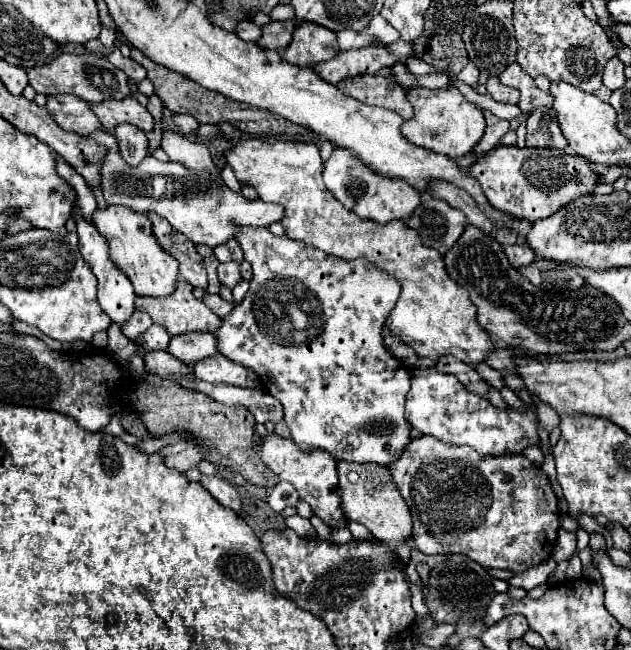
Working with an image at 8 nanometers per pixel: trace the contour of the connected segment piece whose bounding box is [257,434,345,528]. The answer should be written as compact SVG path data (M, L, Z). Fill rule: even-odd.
M277 434L263 436L261 444L257 444L257 452L261 460L271 468L279 480L287 480L295 486L301 500L305 500L315 516L319 516L323 522L327 522L331 528L343 528L343 512L339 512L339 492L337 492L337 472L335 472L335 458L329 452L323 452L321 448L303 452L297 448L295 440L281 438Z

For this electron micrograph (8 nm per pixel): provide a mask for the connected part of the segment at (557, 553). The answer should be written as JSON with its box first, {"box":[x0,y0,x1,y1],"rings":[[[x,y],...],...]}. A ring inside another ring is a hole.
{"box":[553,530,577,562],"rings":[[[559,530],[557,544],[553,548],[553,560],[555,562],[569,562],[573,556],[577,556],[577,536],[575,532]]]}

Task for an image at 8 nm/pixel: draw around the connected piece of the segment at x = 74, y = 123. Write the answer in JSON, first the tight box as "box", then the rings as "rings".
{"box":[47,94,103,136],"rings":[[[71,94],[47,96],[47,112],[61,128],[81,136],[87,136],[87,132],[103,130],[103,126],[91,112],[91,106]]]}

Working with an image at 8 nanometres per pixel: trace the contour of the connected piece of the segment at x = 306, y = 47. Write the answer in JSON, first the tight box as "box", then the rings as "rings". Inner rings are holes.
{"box":[283,22,339,68],"rings":[[[299,22],[291,44],[283,50],[283,58],[301,68],[313,68],[335,58],[339,52],[337,34],[311,22]]]}

